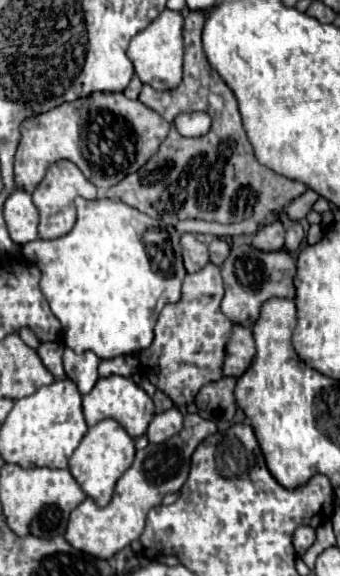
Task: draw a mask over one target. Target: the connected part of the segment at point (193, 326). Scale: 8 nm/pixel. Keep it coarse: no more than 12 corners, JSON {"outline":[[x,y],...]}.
{"outline":[[221,269],[187,273],[137,359],[175,405],[223,377]]}

